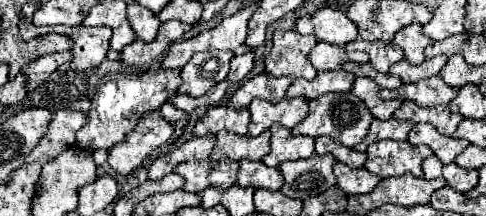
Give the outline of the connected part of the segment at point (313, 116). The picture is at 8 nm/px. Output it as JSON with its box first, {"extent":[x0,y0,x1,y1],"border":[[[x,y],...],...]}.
{"extent":[293,93,371,147],"border":[[[327,93],[323,97],[317,97],[313,101],[309,101],[309,113],[307,117],[293,127],[293,135],[311,135],[311,137],[319,137],[319,135],[329,135],[335,141],[355,147],[359,141],[365,139],[369,125],[371,125],[371,111],[367,109],[367,105],[361,99],[355,99],[353,93]]]}

